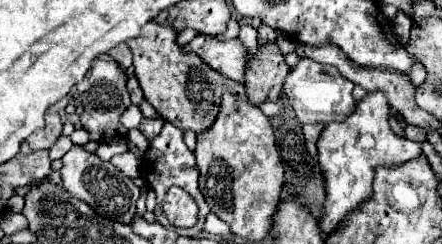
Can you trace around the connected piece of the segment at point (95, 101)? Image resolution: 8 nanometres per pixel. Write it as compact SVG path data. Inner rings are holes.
M107 53L99 55L85 79L77 85L79 99L83 103L83 113L81 113L81 125L89 133L91 141L105 141L113 137L123 137L127 135L127 129L121 125L121 113L131 105L129 101L129 91L127 91L127 77L117 61L113 61Z

